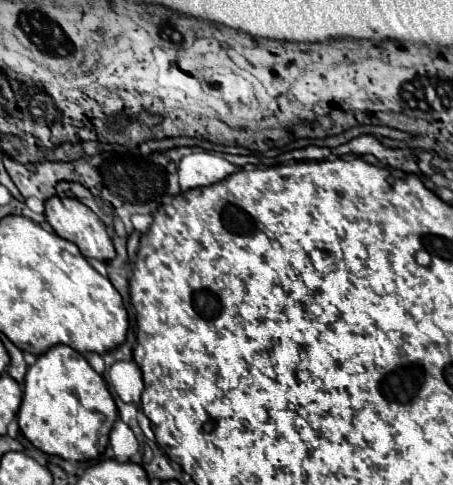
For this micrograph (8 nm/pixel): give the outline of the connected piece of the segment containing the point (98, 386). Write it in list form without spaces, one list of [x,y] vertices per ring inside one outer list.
[[[53,346],[29,366],[17,422],[37,450],[63,460],[95,460],[105,452],[115,420],[117,406],[103,376],[73,348]]]

